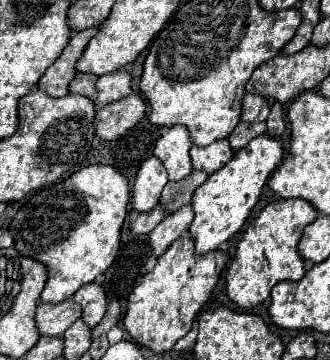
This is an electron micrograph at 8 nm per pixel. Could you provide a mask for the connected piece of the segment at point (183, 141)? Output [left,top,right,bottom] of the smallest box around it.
[153,126,193,180]

